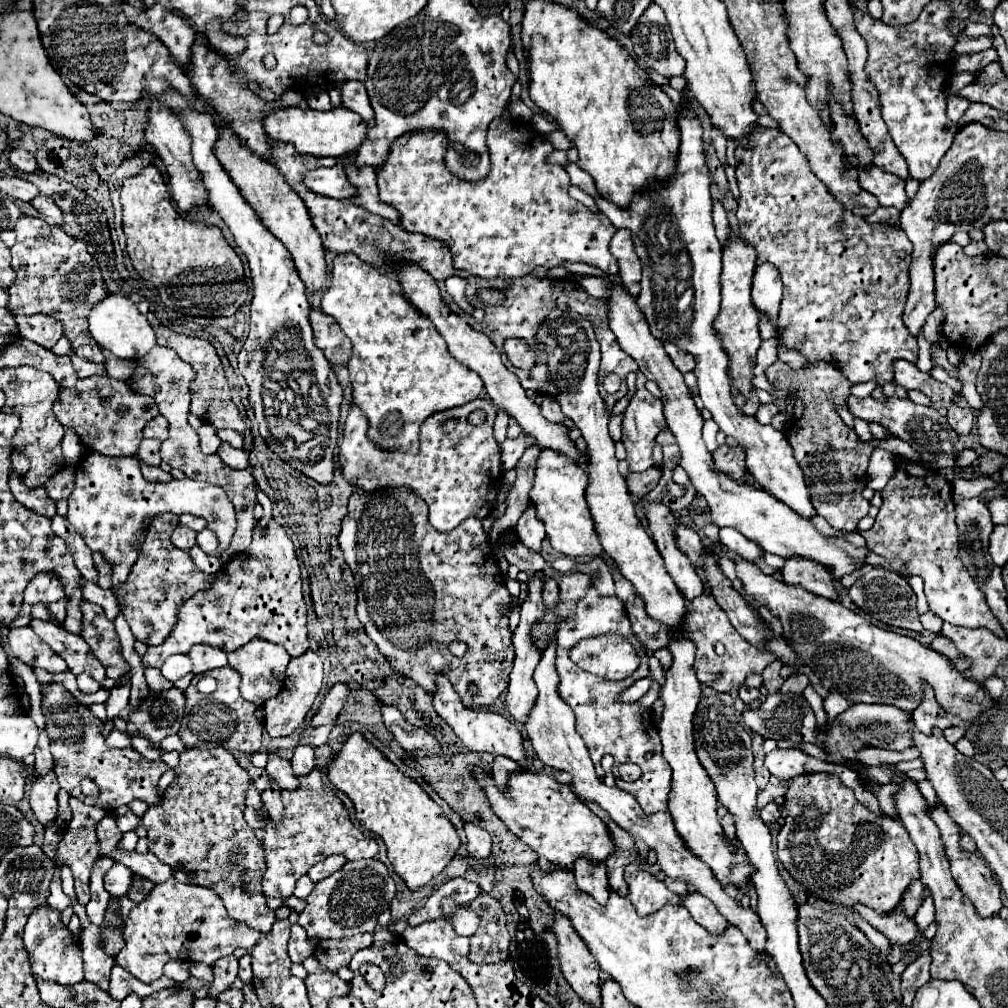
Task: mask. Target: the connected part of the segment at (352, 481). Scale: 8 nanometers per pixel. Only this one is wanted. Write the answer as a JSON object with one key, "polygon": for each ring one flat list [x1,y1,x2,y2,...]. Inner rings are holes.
{"polygon":[[476,398,460,408,450,408,446,412,432,414,422,424,420,434,420,452,416,456,382,450,368,438,368,418,366,414,352,404,342,430,342,444,338,448,338,462,344,480,350,486,362,490,378,490,388,486,408,486,414,494,422,496,428,504,429,522,440,532,450,532,460,526,468,516,476,516,478,520,486,518,494,512,498,502,498,492,502,488,500,476,500,446,492,436,492,424,498,408,484,400],[474,410,484,410,486,420,480,426,472,426,468,422,468,414],[448,418,456,418,458,426,454,432,444,432,440,424]]}

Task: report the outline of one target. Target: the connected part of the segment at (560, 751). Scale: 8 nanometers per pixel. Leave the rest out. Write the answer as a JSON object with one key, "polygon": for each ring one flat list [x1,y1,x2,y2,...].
{"polygon":[[550,642,550,646,544,650,540,664,534,670,534,682,538,686,538,698,534,702,534,708,530,710,526,722,522,724,524,730,528,732,528,738,538,754,538,758,550,766,550,768,558,768,564,772,572,774,572,788,574,792,590,802,600,806,622,830,626,830,632,838,640,838,648,844,650,850,654,850,656,854,656,866,672,878,680,878,686,884,692,884,702,896,706,896,716,908,718,912,728,920,728,924,734,924,750,942,750,946,756,952,764,952,766,950,766,930,758,918,758,914,750,908,750,906,742,906,740,902,736,902,734,898,730,898,726,894,726,890,722,888,722,884,714,878,714,872,698,858,690,852,690,848,684,844,684,840,680,838,680,834,674,828,674,820,668,812,658,812,658,814,642,814,642,808,638,806,636,798,620,788,608,788,602,778,596,774,594,764,588,756,588,748,584,744,584,740,578,736,576,728,574,728,574,712,570,710,570,706,566,706,566,702,562,702,562,698,558,696,558,674,554,668,554,658,556,658,556,642]]}

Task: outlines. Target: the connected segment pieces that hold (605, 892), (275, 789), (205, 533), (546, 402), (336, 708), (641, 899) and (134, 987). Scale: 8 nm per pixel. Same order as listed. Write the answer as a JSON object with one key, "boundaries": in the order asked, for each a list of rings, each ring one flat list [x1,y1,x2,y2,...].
{"boundaries":[[[586,858,574,862,574,876,576,876,576,884,582,892,594,896,598,902,606,904,612,890,608,884,608,870,606,864,602,866,590,866,590,862,586,862]],[[272,782,270,788,262,792,262,798,264,798,264,802,266,802,266,808,268,808,268,812,270,812,272,822,274,822,274,824,282,822,282,820,278,820,278,818,282,818,282,810,284,810,282,800,280,800,280,786,278,786,276,782]],[[202,530,202,532,198,532,196,544,198,544,206,554,214,554,214,552,216,552,216,546,218,546,216,536,214,536,214,532,210,532,210,530]],[[544,396,540,410,542,410,542,414,544,414,548,420,554,420,554,422,564,422,564,418,566,418,566,416,560,412,560,406,558,406,558,402,556,402,552,396]],[[342,682,334,684,332,690,326,694,326,698,324,698,324,702,322,702,322,708,320,708,318,714,310,720,310,724,312,724,312,726,334,724,336,718,338,718,338,714,340,714,340,710,344,708,348,696,350,696,348,684,342,684]],[[638,860,626,866,624,878,630,886,628,898,640,916,652,914,654,910,660,910,666,904,680,904,680,896,670,892,666,884,656,880,652,874,642,872,638,868]],[[114,966,112,968,112,976,110,976,110,994,114,994,114,998,118,1000,124,1000,126,994,130,992,136,992,140,998,146,998,150,996,152,992,164,988,164,986,176,986,172,980,168,980,166,976,150,982,150,984,144,984,140,980,136,980,128,970,124,970,122,966]]]}

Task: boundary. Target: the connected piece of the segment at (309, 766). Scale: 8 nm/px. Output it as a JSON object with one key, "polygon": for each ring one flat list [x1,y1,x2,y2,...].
{"polygon":[[298,744,296,750,294,750,294,756,292,756,290,764,292,764,292,770,294,770,294,774,298,778,310,774,314,770,314,750,310,746]]}

